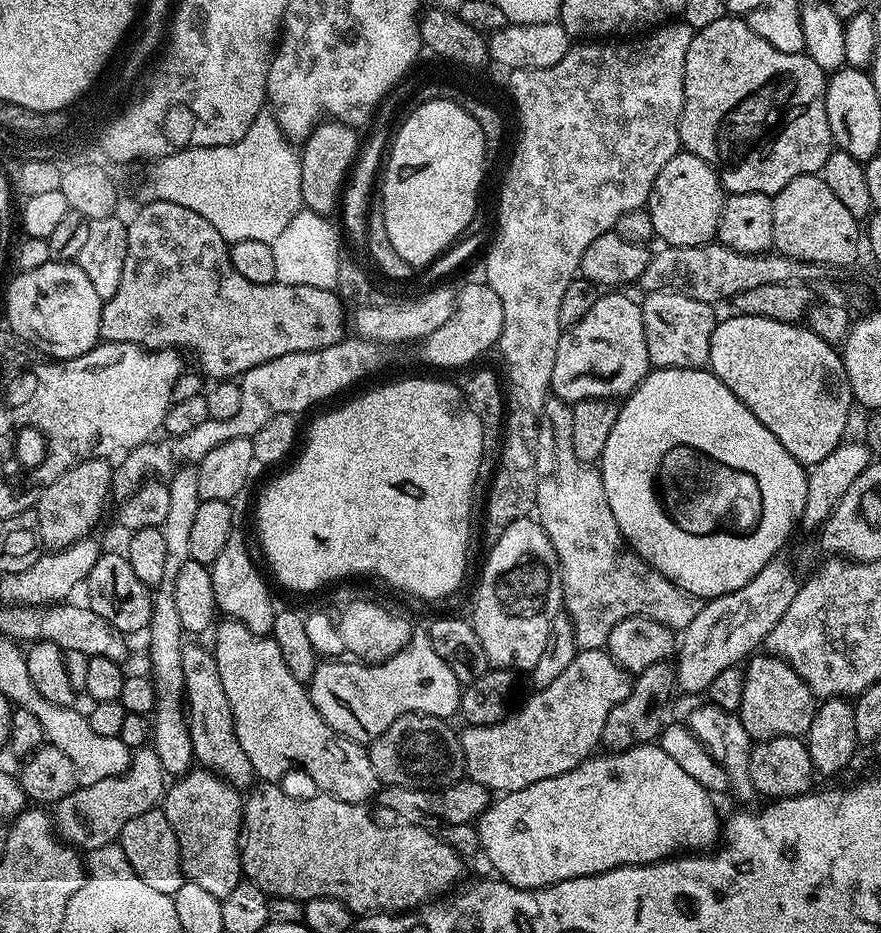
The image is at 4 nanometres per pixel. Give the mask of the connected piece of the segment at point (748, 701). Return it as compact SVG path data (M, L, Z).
M771 654L760 655L753 655L744 668L746 690L742 692L738 715L742 726L746 726L746 734L754 742L805 735L818 707L816 697L808 683L785 660Z

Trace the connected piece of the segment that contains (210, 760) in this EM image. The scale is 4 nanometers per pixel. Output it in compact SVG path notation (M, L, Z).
M185 647L182 654L182 670L190 742L194 746L196 760L201 767L215 772L236 789L251 789L254 784L254 773L250 766L250 758L246 758L246 750L242 750L238 743L238 734L234 730L234 714L230 714L226 690L222 690L222 678L218 678L215 655L209 649L207 652L204 648Z

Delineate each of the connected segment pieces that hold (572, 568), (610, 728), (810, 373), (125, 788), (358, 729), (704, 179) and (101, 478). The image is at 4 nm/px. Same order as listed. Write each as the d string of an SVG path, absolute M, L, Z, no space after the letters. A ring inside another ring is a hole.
M549 395L539 410L538 419L540 421L536 447L538 490L534 516L546 530L558 554L560 577L564 583L562 608L568 613L572 623L577 649L604 648L608 643L611 628L631 616L656 619L673 630L682 630L690 626L690 622L694 622L698 610L702 610L705 601L674 586L674 582L670 582L661 572L654 570L638 553L629 548L627 540L620 532L618 522L614 522L614 510L610 510L610 498L606 498L604 477L600 475L599 467L585 462L582 458L578 458L578 454L574 454L572 405L566 400Z
M668 660L658 661L635 673L630 694L626 694L626 698L622 698L622 702L610 710L606 726L602 726L600 744L606 746L608 752L621 752L634 746L653 743L666 727L666 709L677 688L676 669Z
M731 314L717 323L710 338L710 354L707 367L720 379L782 442L782 446L799 464L811 466L822 462L845 439L844 431L848 428L848 419L854 409L852 387L846 374L844 357L833 345L822 342L818 334L811 332L803 323L787 324L770 318L758 318Z
M152 746L135 749L132 765L120 776L107 776L102 782L82 784L66 798L54 805L54 827L57 836L77 850L101 848L119 841L122 826L138 814L153 811L163 801L166 791L166 774L158 754Z
M417 627L405 646L385 661L347 664L345 660L328 658L317 663L310 695L324 721L338 734L358 744L367 745L376 740L402 714L421 712L452 718L460 711L462 685L435 652L427 627Z
M679 151L654 178L652 192L648 195L646 211L653 220L653 230L657 237L664 239L665 245L698 246L711 244L716 240L720 212L724 209L726 193L715 170L693 152Z
M107 459L83 460L62 474L36 501L34 511L38 514L38 526L42 530L45 549L68 548L74 542L89 539L104 516L104 507L112 496L112 474L114 468Z

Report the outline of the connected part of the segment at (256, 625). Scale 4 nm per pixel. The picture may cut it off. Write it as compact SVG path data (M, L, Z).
M233 530L230 538L226 538L226 546L222 549L222 554L214 558L210 571L214 582L217 609L227 619L242 622L250 630L254 630L254 634L269 635L274 626L278 608L277 605L272 605L272 592L268 589L263 574L256 569L256 564L248 553L248 540L240 530Z

